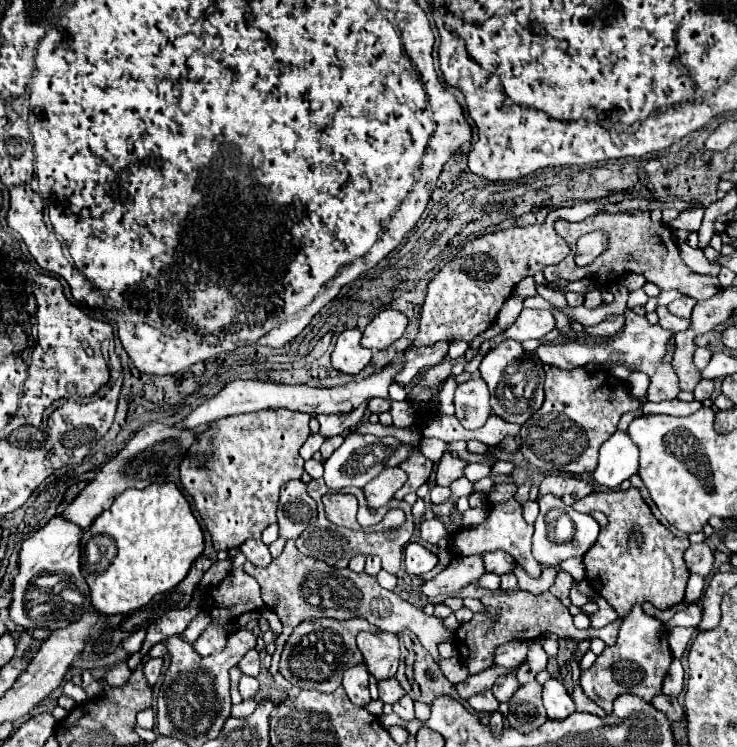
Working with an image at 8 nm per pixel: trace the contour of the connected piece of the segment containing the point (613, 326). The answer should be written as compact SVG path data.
M608 316L598 326L586 328L586 332L592 336L616 336L622 330L622 324L624 324L624 316Z

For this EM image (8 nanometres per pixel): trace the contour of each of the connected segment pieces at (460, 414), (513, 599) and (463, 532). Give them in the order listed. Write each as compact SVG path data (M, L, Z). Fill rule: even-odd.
M476 376L456 388L456 418L466 430L478 430L490 416L490 392L486 382Z
M514 590L514 594L498 594L498 596L486 596L482 598L486 612L476 612L470 622L462 624L456 630L456 646L458 654L464 660L468 672L478 674L494 664L494 650L500 644L506 644L510 640L534 640L542 634L556 634L562 640L576 640L578 628L572 624L572 614L568 608L550 592L544 592L542 596L534 596L524 590Z
M510 500L506 504L492 506L486 522L482 522L480 526L462 528L456 531L451 539L450 550L461 556L482 554L482 552L490 552L490 550L502 550L502 552L510 554L516 560L516 564L522 566L532 578L540 578L540 564L534 560L534 556L530 552L532 534L534 534L534 526L524 520L522 506L516 500Z

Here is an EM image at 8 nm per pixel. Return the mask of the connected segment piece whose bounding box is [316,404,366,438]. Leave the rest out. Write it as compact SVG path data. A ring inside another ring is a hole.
M362 404L358 410L350 412L350 414L342 414L342 416L316 416L316 420L320 422L320 436L330 438L334 434L344 434L348 430L354 430L356 424L360 424L362 416L364 416L366 404Z

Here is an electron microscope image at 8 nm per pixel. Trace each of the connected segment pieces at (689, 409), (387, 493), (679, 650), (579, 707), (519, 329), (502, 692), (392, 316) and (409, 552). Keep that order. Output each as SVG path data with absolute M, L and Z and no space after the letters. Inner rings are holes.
M666 400L666 402L648 402L644 408L642 408L643 414L667 414L673 416L688 416L700 410L702 408L702 402L680 402L680 400Z
M384 468L370 484L366 484L364 494L372 514L392 500L396 490L406 482L406 474L400 468Z
M672 628L668 632L668 642L670 642L670 650L672 650L674 658L682 658L692 634L694 634L694 630L690 630L690 628Z
M574 688L572 700L574 700L574 704L576 704L576 712L590 712L590 714L596 714L596 716L600 716L600 718L606 718L606 712L604 712L598 704L594 704L594 702L582 692L582 688Z
M522 310L522 314L518 316L518 320L506 328L502 334L498 334L496 338L506 340L528 340L528 338L544 338L550 330L554 330L554 316L550 310Z
M510 672L510 674L500 676L500 678L496 680L496 684L494 684L492 692L494 692L494 696L498 698L498 702L508 702L508 700L510 700L510 696L512 696L518 688L520 688L518 678L514 676L514 672Z
M384 310L364 328L360 344L370 350L386 350L404 334L406 326L408 318L402 312Z
M410 542L404 548L404 570L408 576L418 576L424 572L430 572L436 566L436 556L428 552L422 544Z

